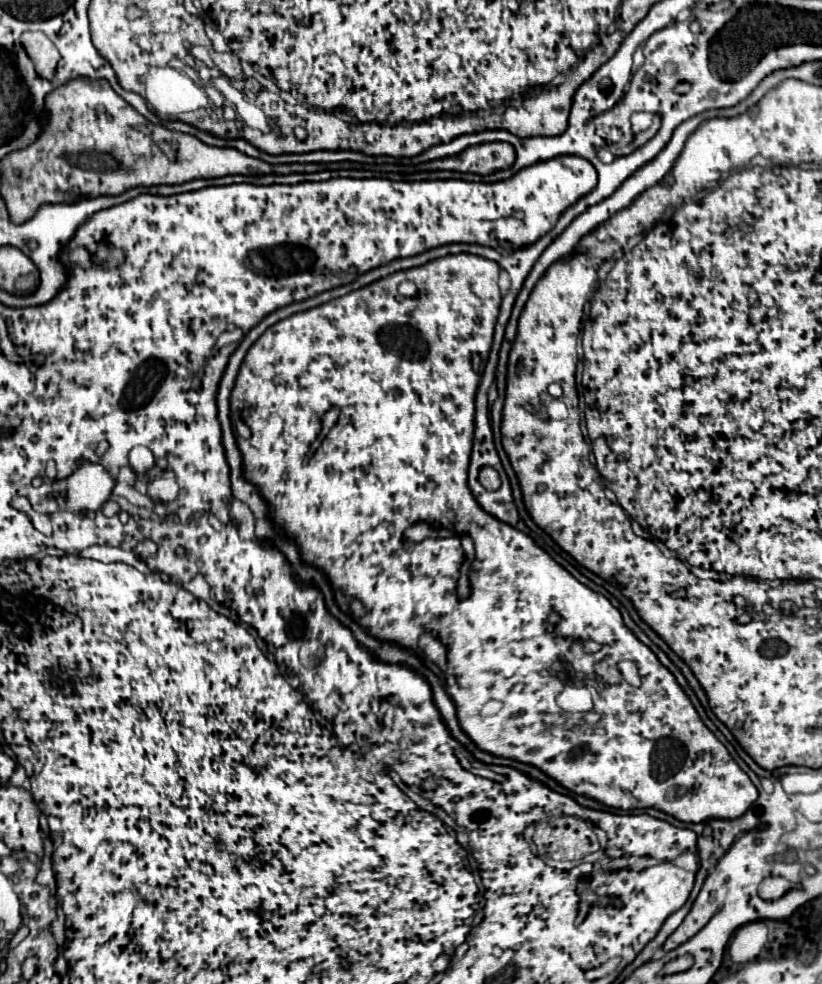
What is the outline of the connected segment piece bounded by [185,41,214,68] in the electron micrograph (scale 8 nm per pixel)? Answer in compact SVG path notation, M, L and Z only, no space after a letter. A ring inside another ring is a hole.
M185 42L187 51L196 59L204 62L208 67L213 67L214 63L210 58L209 52L202 46L192 46L189 42Z

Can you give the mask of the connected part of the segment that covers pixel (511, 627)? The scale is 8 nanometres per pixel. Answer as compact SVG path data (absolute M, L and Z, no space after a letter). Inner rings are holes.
M457 253L453 255L453 277L451 277L451 255L433 259L421 267L413 267L407 271L399 271L393 275L387 275L379 281L373 281L371 285L351 291L339 299L333 299L329 303L323 303L319 307L307 309L303 313L295 313L279 323L275 323L271 329L267 329L257 341L255 345L249 349L239 377L235 381L235 389L231 393L231 411L241 411L243 421L249 425L251 429L251 437L249 439L237 439L239 449L243 453L243 465L245 465L245 477L259 487L259 493L267 499L267 503L271 505L271 517L275 519L275 523L279 523L289 537L293 537L301 549L301 557L303 561L319 567L323 573L327 573L327 577L331 579L331 585L339 591L345 593L347 599L355 599L361 601L365 607L365 615L359 619L359 623L363 627L369 629L371 635L379 637L381 641L395 641L403 647L411 647L415 649L417 639L423 631L431 631L433 635L437 635L437 639L447 647L447 659L449 659L449 673L457 679L451 687L447 687L447 693L451 695L451 699L455 701L457 707L457 717L459 717L459 725L461 729L475 741L475 745L487 753L493 753L497 757L507 757L507 759L517 759L521 763L529 763L539 767L541 771L545 771L549 777L557 779L563 787L567 787L573 793L579 795L587 795L599 803L605 803L609 807L615 809L645 809L645 807L653 807L659 811L665 811L669 815L673 815L679 821L685 823L701 823L707 819L735 819L741 817L751 803L757 799L757 789L751 783L751 779L747 777L747 773L733 761L733 757L729 755L729 751L721 743L716 736L705 727L705 723L699 719L693 703L689 701L689 697L683 693L683 689L677 685L675 677L659 663L659 659L647 645L643 645L623 623L621 613L609 603L609 599L605 599L603 595L591 591L589 587L585 587L583 583L579 583L567 569L563 569L559 563L555 563L541 547L537 547L533 543L533 539L521 531L517 531L515 527L501 523L499 519L491 517L487 511L481 509L481 505L475 501L475 497L469 491L467 485L467 467L469 467L469 453L471 453L471 443L474 437L474 417L475 417L475 397L477 393L477 385L479 385L479 371L483 361L487 361L489 357L489 349L491 349L491 341L493 341L493 327L499 315L499 305L501 305L501 293L497 287L497 279L499 279L499 265L495 265L495 261L487 261L485 257L479 255L471 255L471 253ZM401 281L413 281L419 289L417 299L405 299L397 293L397 285ZM331 407L339 407L339 419L335 423L335 427L329 431L329 435L321 441L321 445L315 449L315 453L307 455L311 449L311 443L317 439L319 431L321 431L321 415L325 411L329 411ZM415 521L435 521L437 525L445 525L445 527L453 527L459 533L469 533L473 537L475 543L475 561L471 563L471 593L465 601L459 601L457 597L457 577L459 577L459 567L465 559L465 553L461 549L461 541L457 537L449 537L449 539L433 539L427 543L427 539L423 539L425 543L411 543L403 539L403 531L413 525ZM551 611L557 611L561 615L561 623L557 627L551 627L547 623L547 617ZM583 639L593 639L599 645L611 645L611 671L613 671L613 664L622 659L629 659L637 665L638 673L641 675L641 687L631 687L627 681L623 681L619 677L619 684L607 685L601 683L601 687L597 691L603 691L605 695L597 693L595 699L595 711L603 713L601 723L597 723L597 729L603 729L603 733L593 733L593 727L587 727L583 721L579 721L579 729L575 727L575 723L567 721L563 725L547 725L543 721L545 715L549 713L563 713L555 701L557 691L551 693L543 693L539 689L539 671L549 669L553 665L555 659L563 659L565 653L573 647L579 645ZM487 701L501 701L503 707L499 713L483 717L481 709Z

